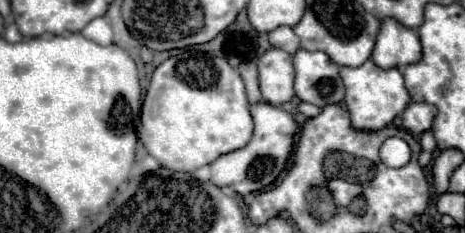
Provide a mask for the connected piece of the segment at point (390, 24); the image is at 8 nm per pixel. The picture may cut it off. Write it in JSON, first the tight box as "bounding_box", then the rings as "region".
{"bounding_box":[371,19,421,69],"region":[[[383,19],[371,57],[381,69],[417,63],[421,59],[421,43],[417,31],[397,23],[395,19]]]}

